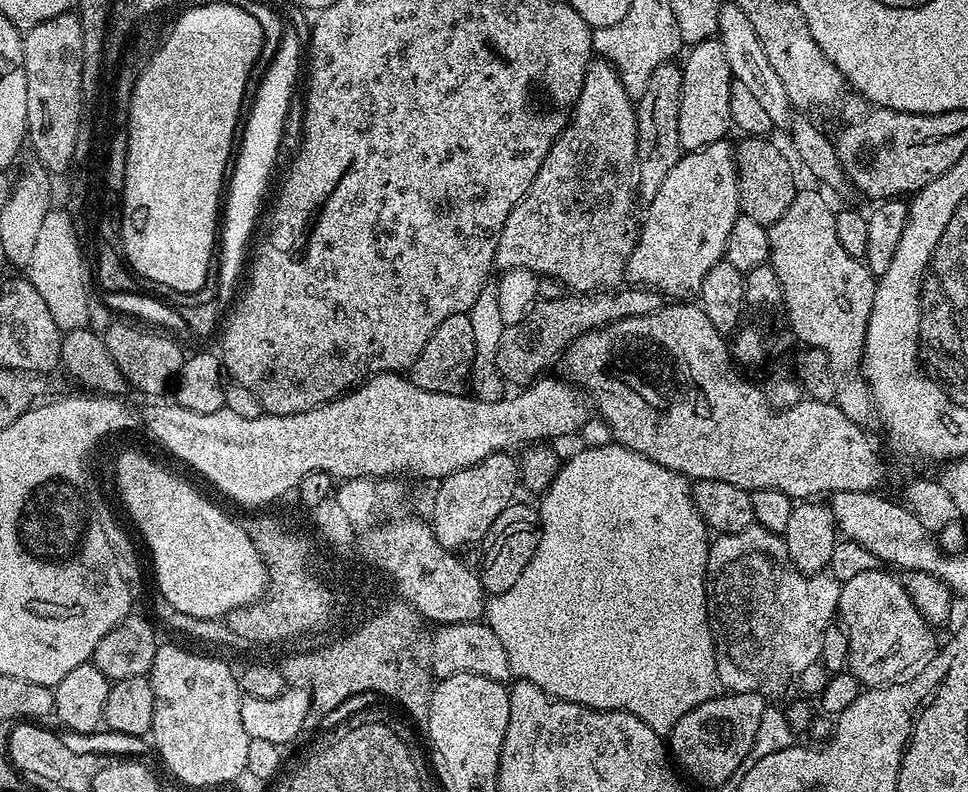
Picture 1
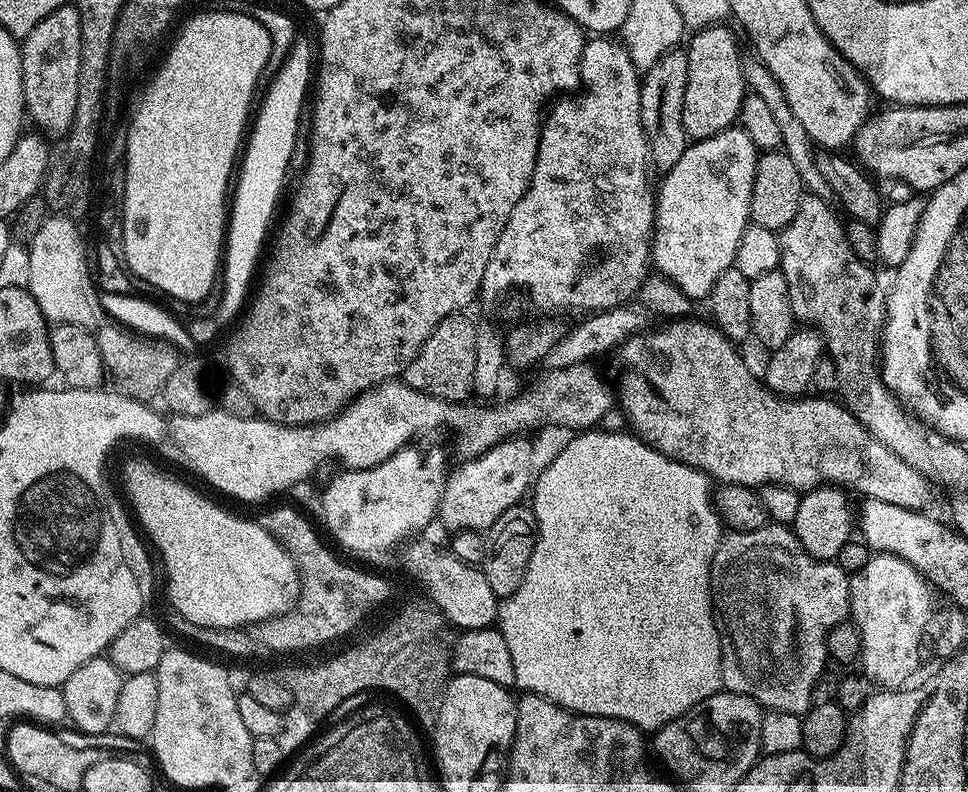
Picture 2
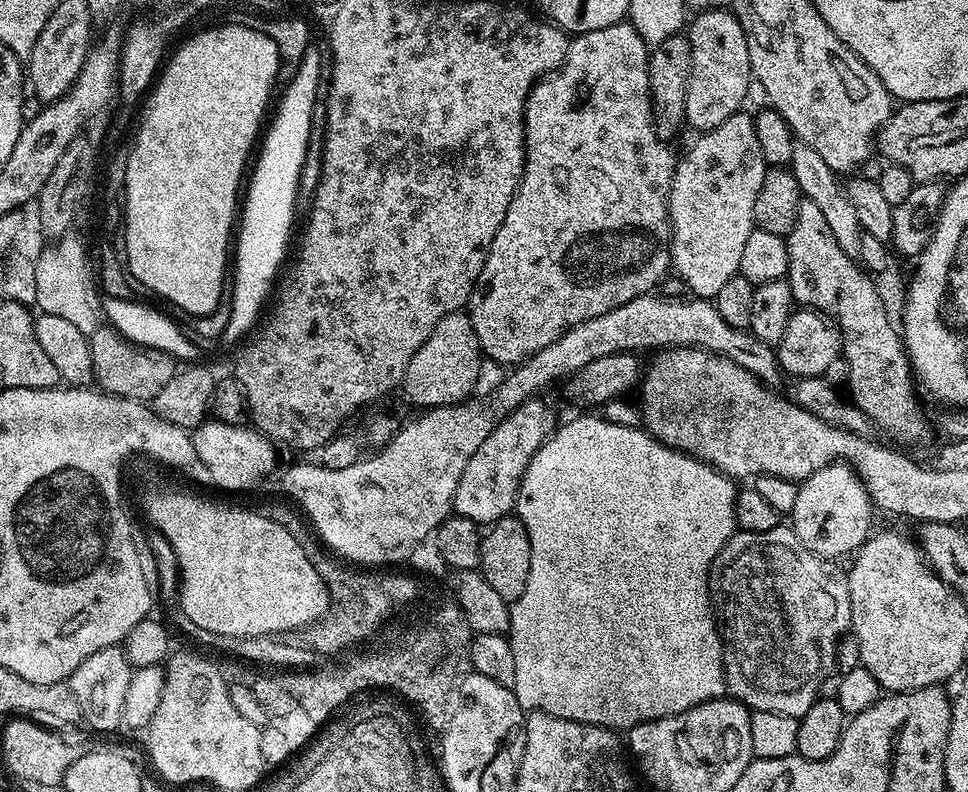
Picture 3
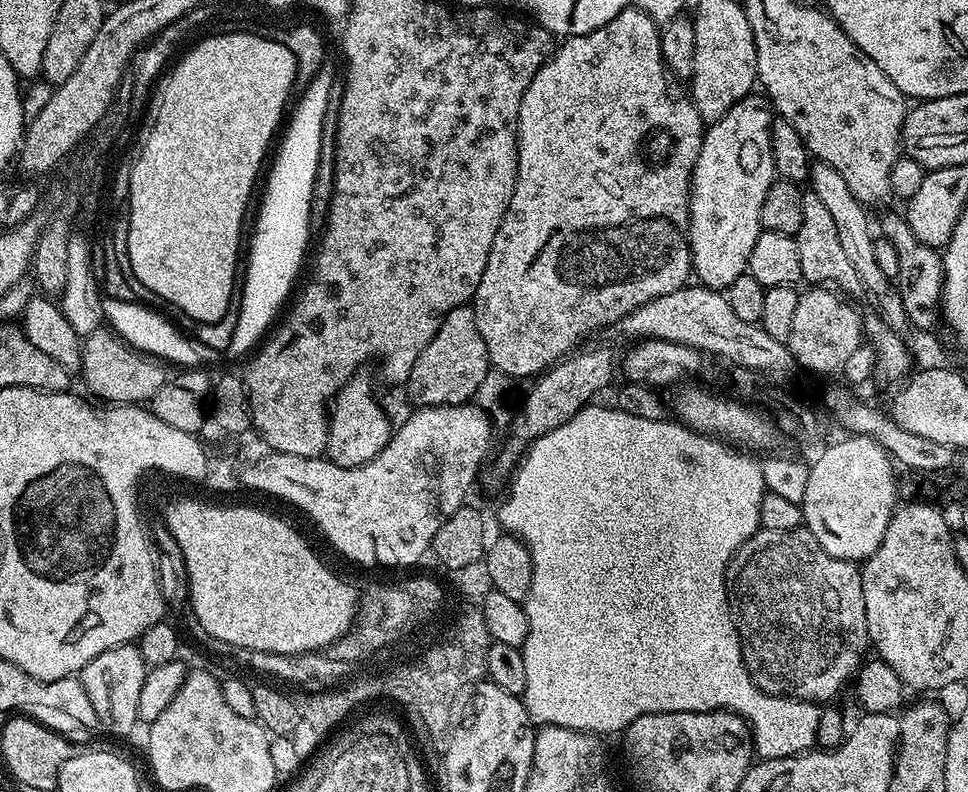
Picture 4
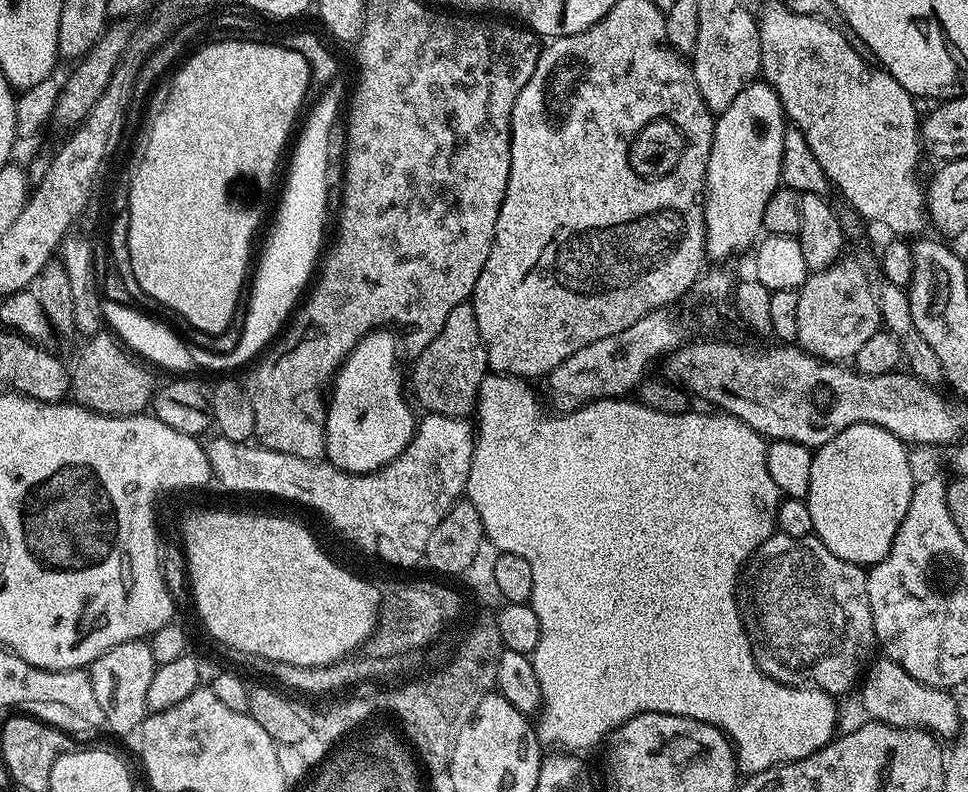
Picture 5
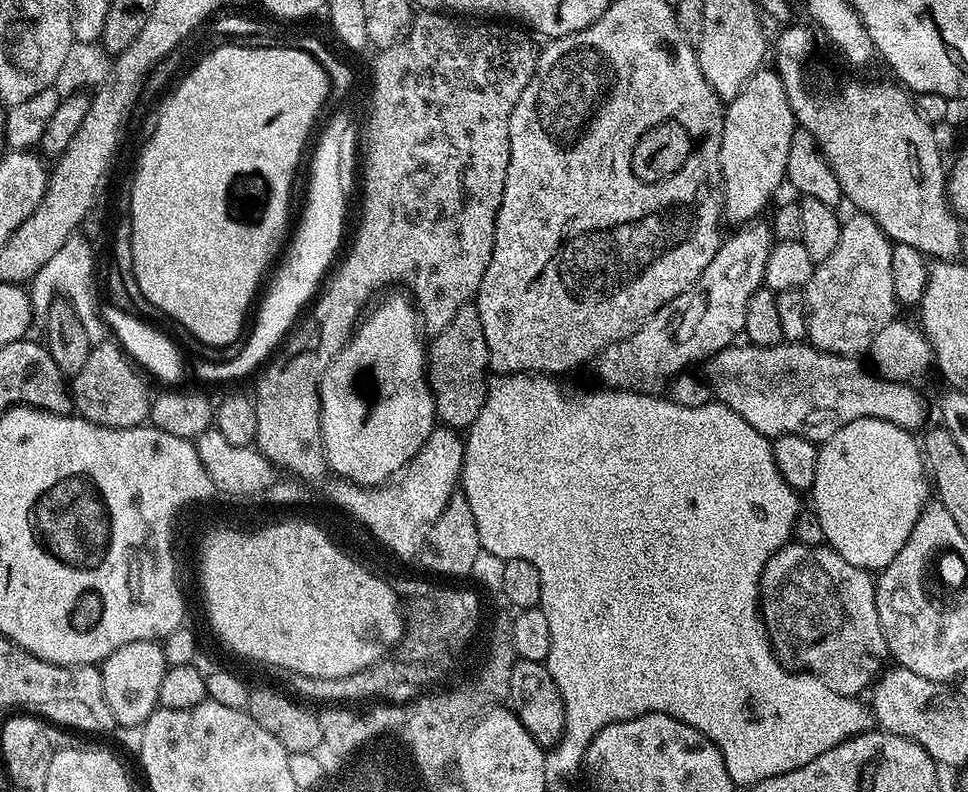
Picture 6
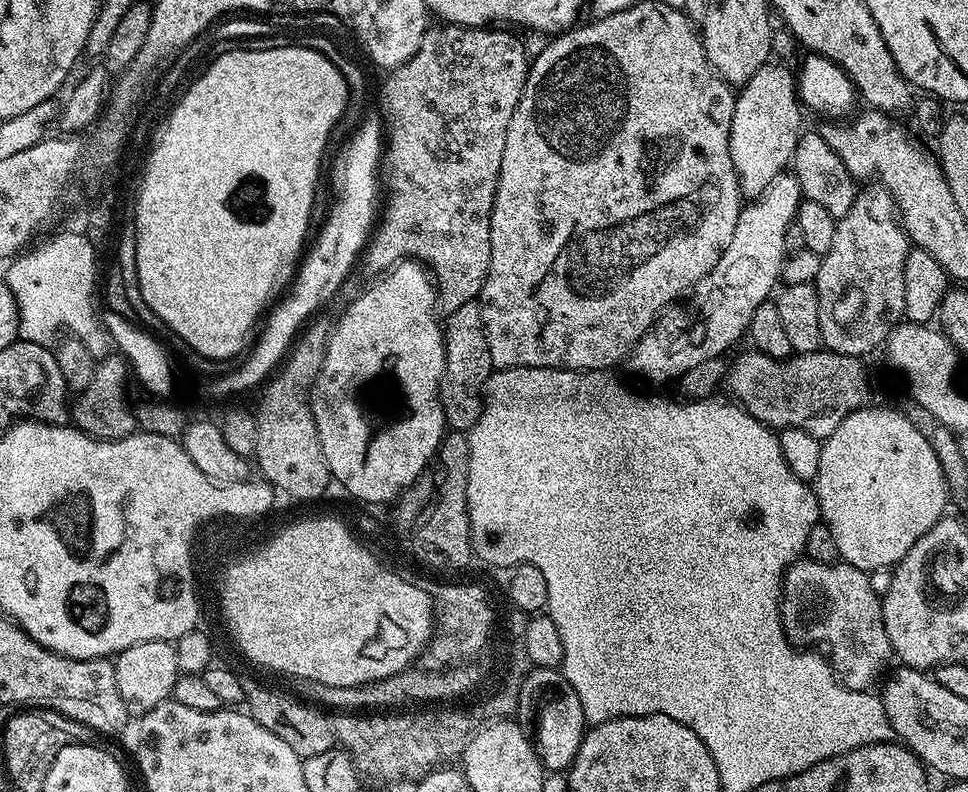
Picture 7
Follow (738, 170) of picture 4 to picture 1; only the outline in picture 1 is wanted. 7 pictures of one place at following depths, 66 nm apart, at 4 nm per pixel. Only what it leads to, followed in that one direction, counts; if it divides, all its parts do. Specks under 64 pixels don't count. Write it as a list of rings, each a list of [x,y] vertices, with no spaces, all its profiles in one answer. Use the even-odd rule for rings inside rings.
[[[722,139],[696,152],[684,152],[680,161],[666,174],[666,182],[662,182],[658,194],[647,201],[648,213],[644,220],[642,216],[636,245],[628,260],[626,276],[629,281],[654,288],[668,298],[692,298],[699,293],[702,278],[706,278],[710,266],[724,259],[730,230],[734,230],[734,222],[741,215],[736,154],[733,145],[728,143],[727,139]]]

